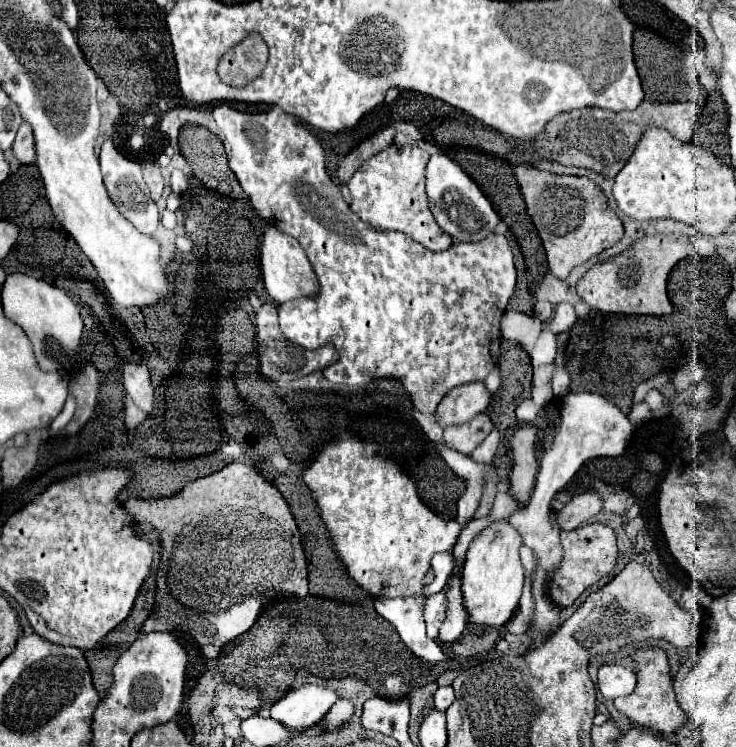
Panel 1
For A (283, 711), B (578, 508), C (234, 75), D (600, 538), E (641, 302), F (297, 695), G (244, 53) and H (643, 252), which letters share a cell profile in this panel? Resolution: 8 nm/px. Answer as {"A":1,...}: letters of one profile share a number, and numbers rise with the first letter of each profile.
{"A":1,"B":2,"C":3,"D":4,"E":5,"F":1,"G":3,"H":5}

